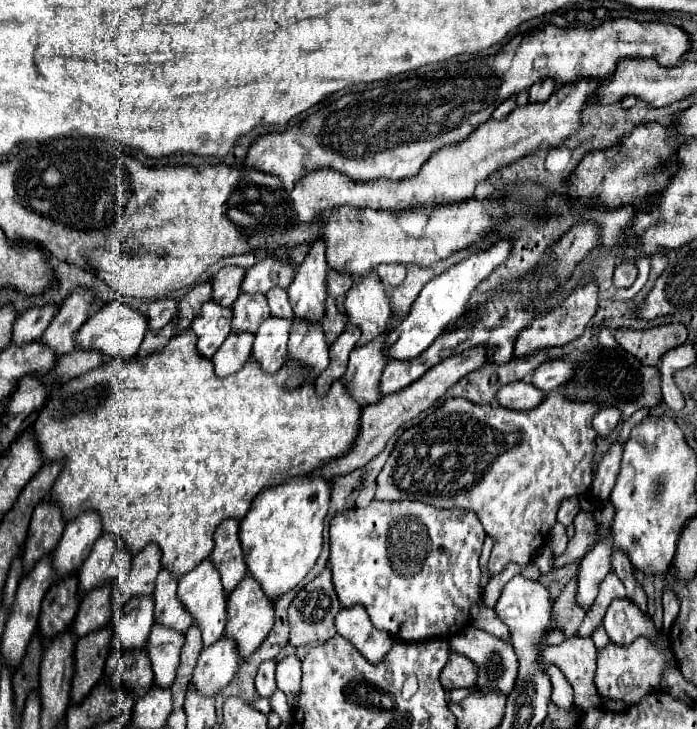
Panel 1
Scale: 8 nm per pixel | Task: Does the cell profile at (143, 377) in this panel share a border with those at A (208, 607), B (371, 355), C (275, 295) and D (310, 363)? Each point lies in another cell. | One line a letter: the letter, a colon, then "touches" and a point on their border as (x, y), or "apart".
A: touches (195, 566)
B: touches (351, 392)
C: apart
D: touches (298, 362)

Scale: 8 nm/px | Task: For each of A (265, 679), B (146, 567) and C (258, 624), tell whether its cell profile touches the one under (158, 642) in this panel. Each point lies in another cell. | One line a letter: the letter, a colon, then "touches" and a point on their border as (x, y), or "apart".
A: apart
B: apart
C: apart

